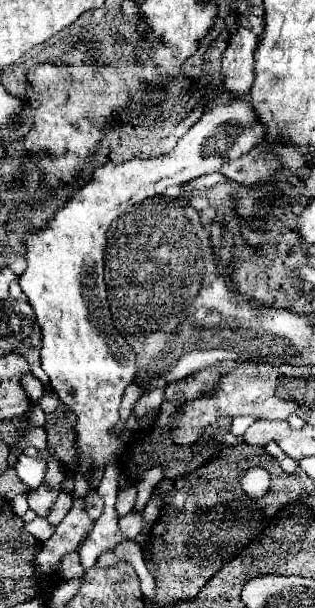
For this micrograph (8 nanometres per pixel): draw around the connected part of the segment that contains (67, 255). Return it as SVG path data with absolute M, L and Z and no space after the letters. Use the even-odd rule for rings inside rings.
M248 97L218 101L188 129L170 153L156 159L130 159L120 165L106 163L96 167L92 179L74 191L46 229L22 237L26 243L28 267L20 275L20 287L42 325L42 369L50 377L50 385L58 393L58 399L76 415L72 429L76 431L80 455L76 461L78 469L72 471L72 475L82 475L82 471L88 469L90 493L84 497L84 503L92 519L98 519L104 507L102 501L96 499L96 487L102 479L104 465L116 461L126 449L124 441L114 435L114 427L120 419L118 407L124 389L136 375L134 351L116 331L106 299L104 250L108 227L128 207L160 195L170 185L180 185L218 171L222 163L238 159L254 149L262 137L264 127L258 123ZM56 315L76 317L66 323L68 327L56 327Z

